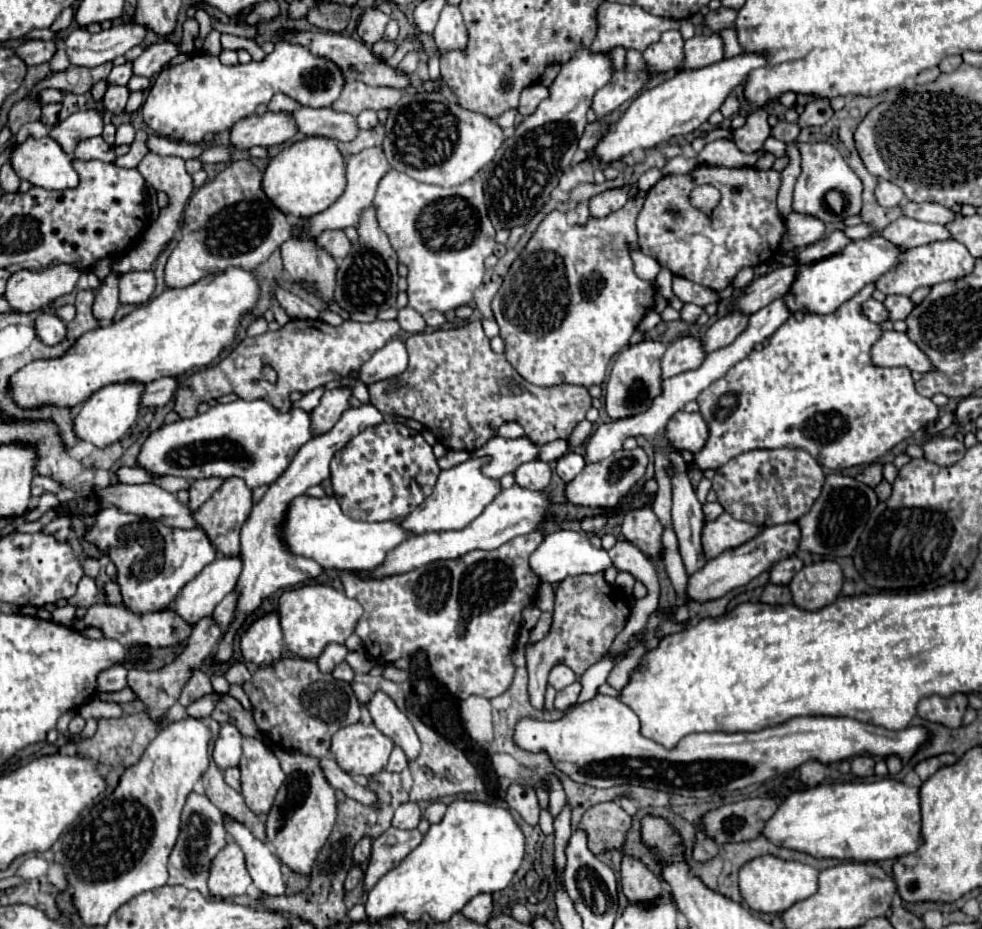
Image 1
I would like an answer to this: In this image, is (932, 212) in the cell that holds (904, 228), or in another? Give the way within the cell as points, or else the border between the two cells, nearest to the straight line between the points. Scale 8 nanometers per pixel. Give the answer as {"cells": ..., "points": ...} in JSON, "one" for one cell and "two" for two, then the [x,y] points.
{"cells":"two","points":[[902,216],[914,218],[918,221],[932,222],[940,225],[945,225]]}

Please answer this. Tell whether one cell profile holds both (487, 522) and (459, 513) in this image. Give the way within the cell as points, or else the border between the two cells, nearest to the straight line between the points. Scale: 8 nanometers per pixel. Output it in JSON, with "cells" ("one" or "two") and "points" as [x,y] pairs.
{"cells":"two","points":[[425,533],[441,533],[467,527],[478,515],[482,514],[482,511],[485,511],[486,505],[489,505],[497,498],[501,490]]}

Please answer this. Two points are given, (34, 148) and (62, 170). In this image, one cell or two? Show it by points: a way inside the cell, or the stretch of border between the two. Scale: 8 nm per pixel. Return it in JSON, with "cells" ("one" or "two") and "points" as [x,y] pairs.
{"cells":"one","points":[[46,169]]}

